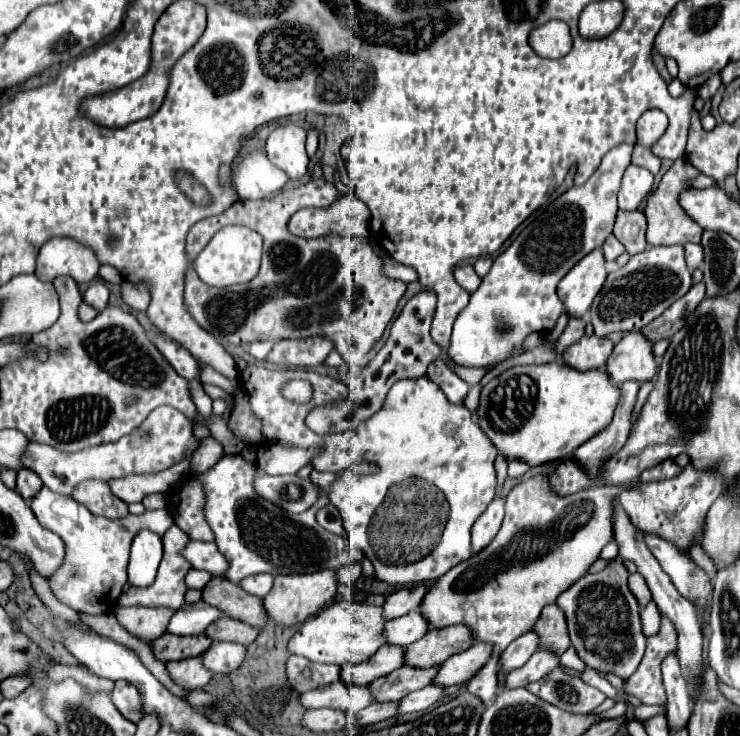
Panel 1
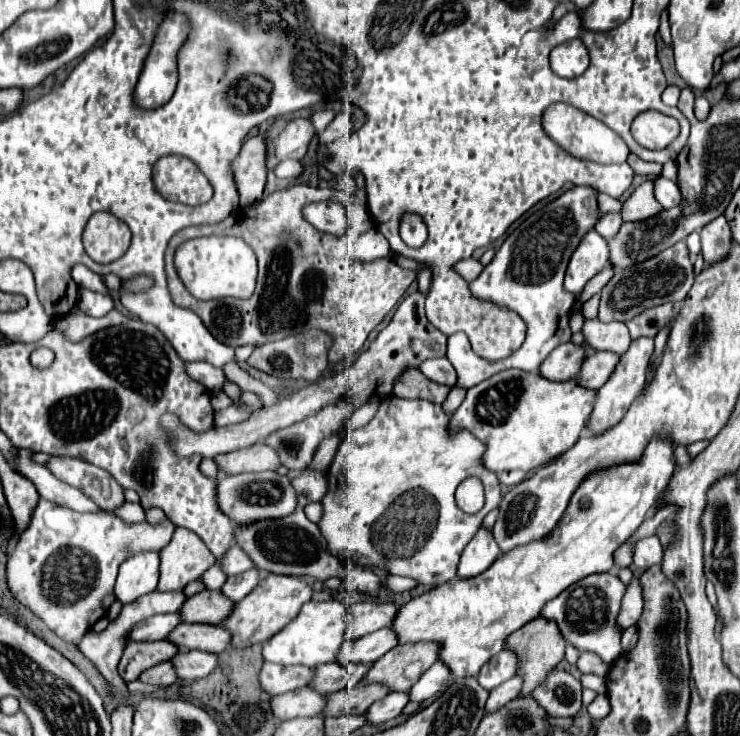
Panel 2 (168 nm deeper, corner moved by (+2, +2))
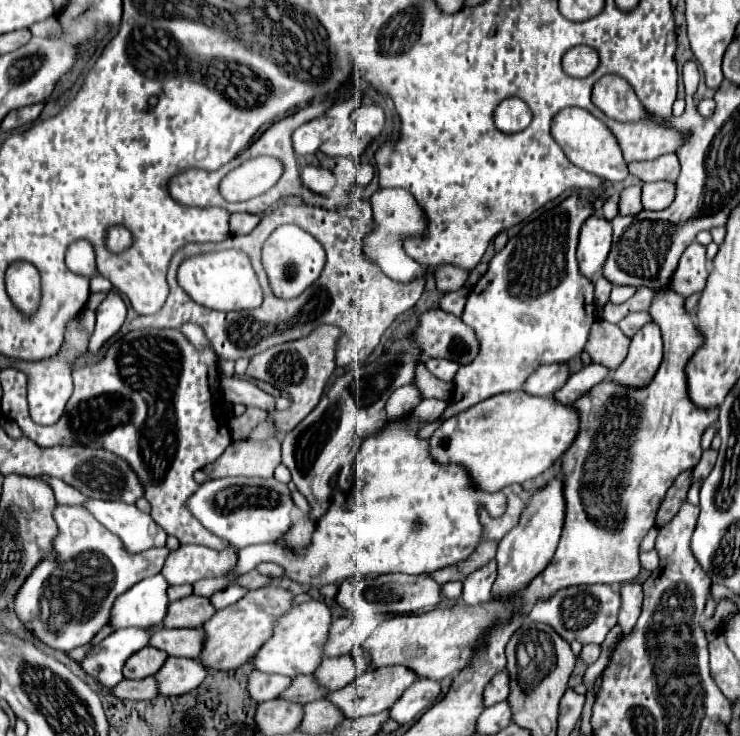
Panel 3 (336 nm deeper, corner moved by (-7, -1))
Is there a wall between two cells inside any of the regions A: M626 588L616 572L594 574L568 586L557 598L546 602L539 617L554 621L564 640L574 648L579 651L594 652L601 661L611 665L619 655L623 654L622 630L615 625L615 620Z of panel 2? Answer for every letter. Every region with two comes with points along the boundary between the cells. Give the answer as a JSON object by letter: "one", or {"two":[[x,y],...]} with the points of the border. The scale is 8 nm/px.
{"A":"one"}

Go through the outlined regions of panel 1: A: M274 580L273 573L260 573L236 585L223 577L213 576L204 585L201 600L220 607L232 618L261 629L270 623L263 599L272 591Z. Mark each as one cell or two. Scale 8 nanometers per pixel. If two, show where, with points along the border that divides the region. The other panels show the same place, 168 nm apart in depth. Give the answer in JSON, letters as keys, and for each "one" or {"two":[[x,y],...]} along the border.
{"A":{"two":[[238,585],[249,593],[263,598]]}}

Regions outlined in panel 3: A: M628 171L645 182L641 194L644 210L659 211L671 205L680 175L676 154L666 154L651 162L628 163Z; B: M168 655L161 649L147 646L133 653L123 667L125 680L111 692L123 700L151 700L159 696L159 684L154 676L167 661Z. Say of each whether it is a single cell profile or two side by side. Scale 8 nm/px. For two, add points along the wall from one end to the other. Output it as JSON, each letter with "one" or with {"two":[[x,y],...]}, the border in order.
{"A":{"two":[[645,182],[661,179],[675,182]]},"B":{"two":[[153,675],[139,678],[125,679]]}}

